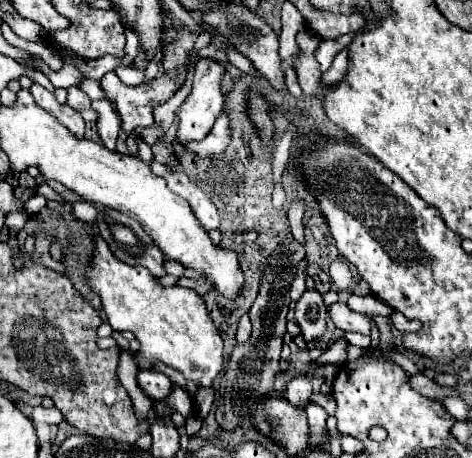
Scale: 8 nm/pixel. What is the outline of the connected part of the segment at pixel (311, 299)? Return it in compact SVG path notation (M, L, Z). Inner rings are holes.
M307 290L299 298L299 302L295 306L295 320L301 328L303 338L313 338L313 342L315 342L325 334L325 330L327 330L327 306L325 306L319 292Z

